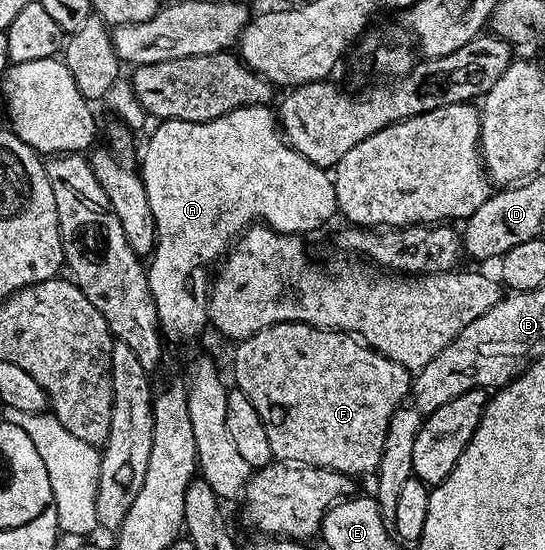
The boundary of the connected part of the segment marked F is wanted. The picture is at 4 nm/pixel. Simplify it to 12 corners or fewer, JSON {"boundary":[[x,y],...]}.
{"boundary":[[345,332],[241,340],[274,459],[377,472],[404,365]]}

